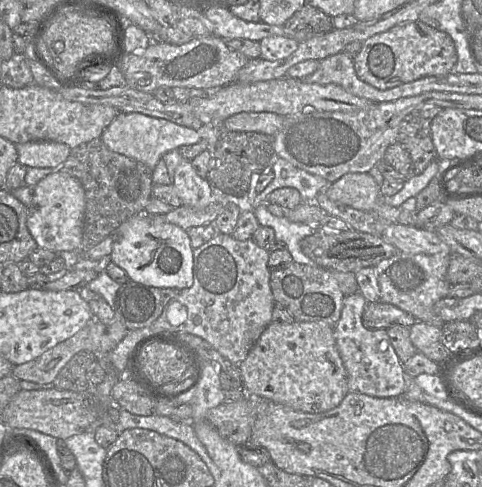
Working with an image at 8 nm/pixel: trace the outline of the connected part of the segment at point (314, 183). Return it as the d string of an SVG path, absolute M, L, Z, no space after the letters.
M278 158L272 167L274 179L254 200L254 208L268 202L269 195L276 189L292 187L299 191L301 202L315 204L315 199L321 191L330 185L326 179L304 171L283 158Z

